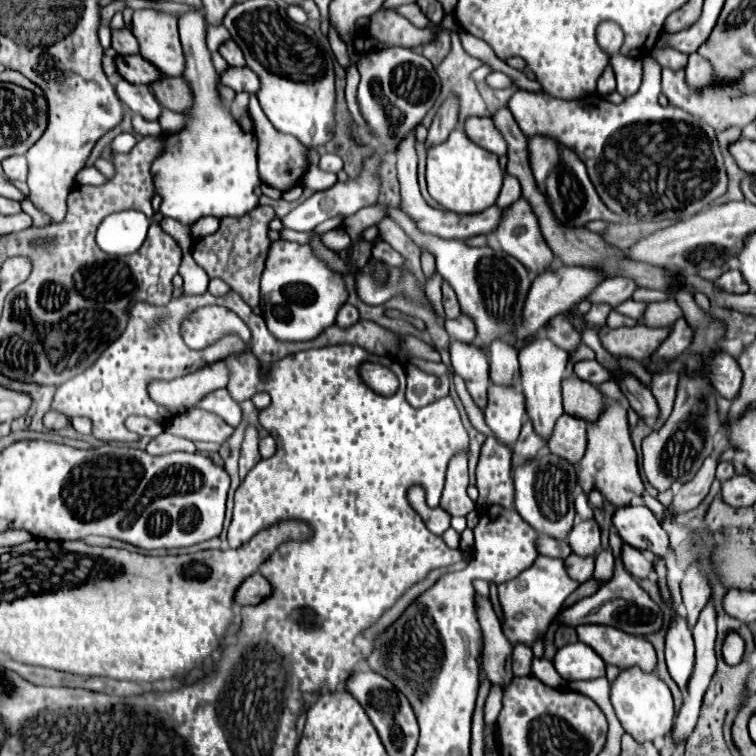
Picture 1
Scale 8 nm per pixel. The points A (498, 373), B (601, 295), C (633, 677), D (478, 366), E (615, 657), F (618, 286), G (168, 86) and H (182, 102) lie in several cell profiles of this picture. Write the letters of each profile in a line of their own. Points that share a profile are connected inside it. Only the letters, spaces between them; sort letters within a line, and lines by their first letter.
A
B F
C
D
E
G H

